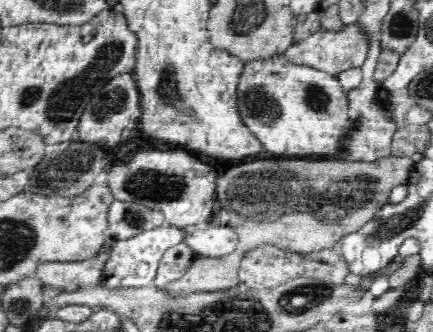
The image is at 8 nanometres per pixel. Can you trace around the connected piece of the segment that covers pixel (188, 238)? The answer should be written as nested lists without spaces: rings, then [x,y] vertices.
[[[207,226],[182,227],[181,240],[198,253],[201,258],[220,257],[232,253],[240,245],[239,235],[228,226],[207,228]]]

